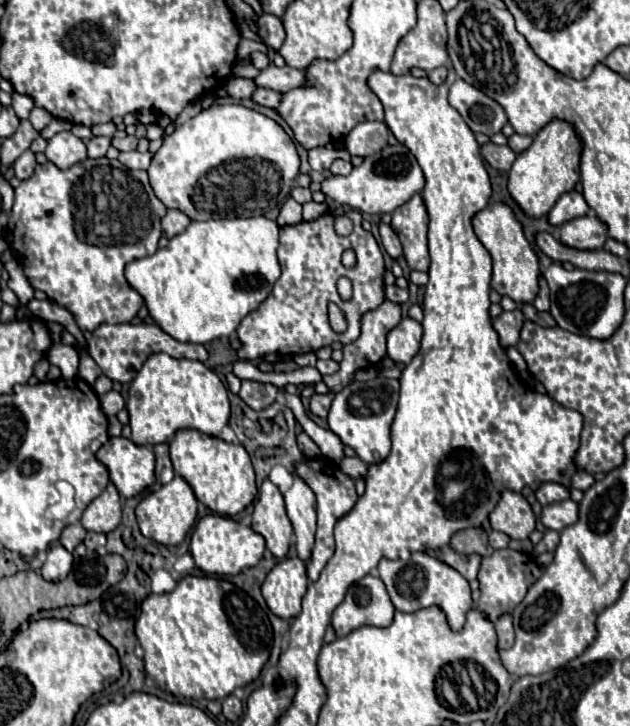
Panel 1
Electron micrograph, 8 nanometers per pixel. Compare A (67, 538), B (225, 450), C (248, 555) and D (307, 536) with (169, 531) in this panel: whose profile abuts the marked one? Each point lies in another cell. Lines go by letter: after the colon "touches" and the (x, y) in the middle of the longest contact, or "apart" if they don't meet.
A: apart
B: touches (189, 486)
C: touches (190, 530)
D: apart

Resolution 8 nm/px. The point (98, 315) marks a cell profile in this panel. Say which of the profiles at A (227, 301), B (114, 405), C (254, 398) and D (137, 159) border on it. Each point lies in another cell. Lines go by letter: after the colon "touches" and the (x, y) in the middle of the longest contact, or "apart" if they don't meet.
A: touches (127, 279)
B: apart
C: apart
D: touches (127, 166)

